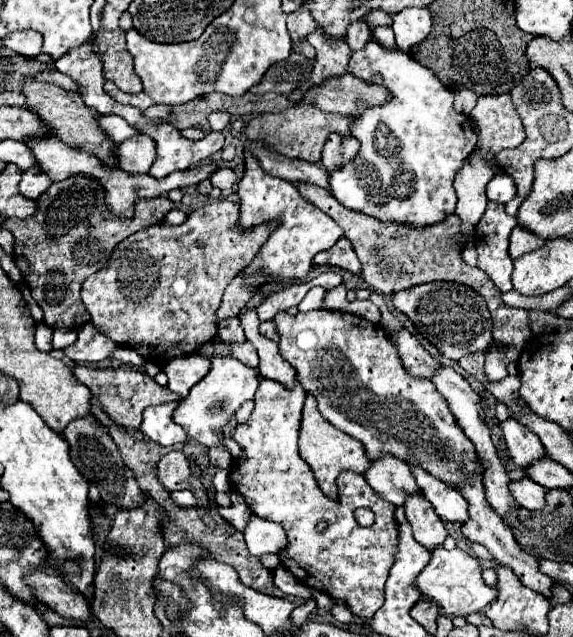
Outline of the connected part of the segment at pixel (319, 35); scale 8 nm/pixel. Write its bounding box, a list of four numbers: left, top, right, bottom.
[306,27,352,85]

